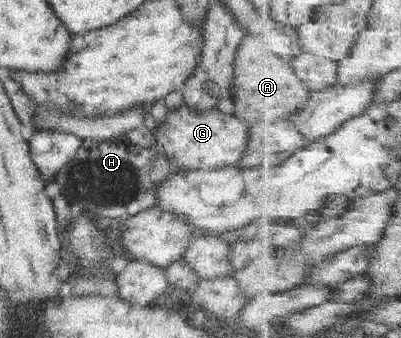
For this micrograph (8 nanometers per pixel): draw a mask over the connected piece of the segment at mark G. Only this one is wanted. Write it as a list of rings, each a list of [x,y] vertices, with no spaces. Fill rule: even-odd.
[[[182,105],[175,111],[169,111],[164,123],[151,130],[156,142],[152,150],[168,157],[176,166],[188,170],[221,169],[237,166],[244,156],[249,141],[249,130],[242,119],[234,114],[225,114],[217,108],[202,111],[190,110]]]

